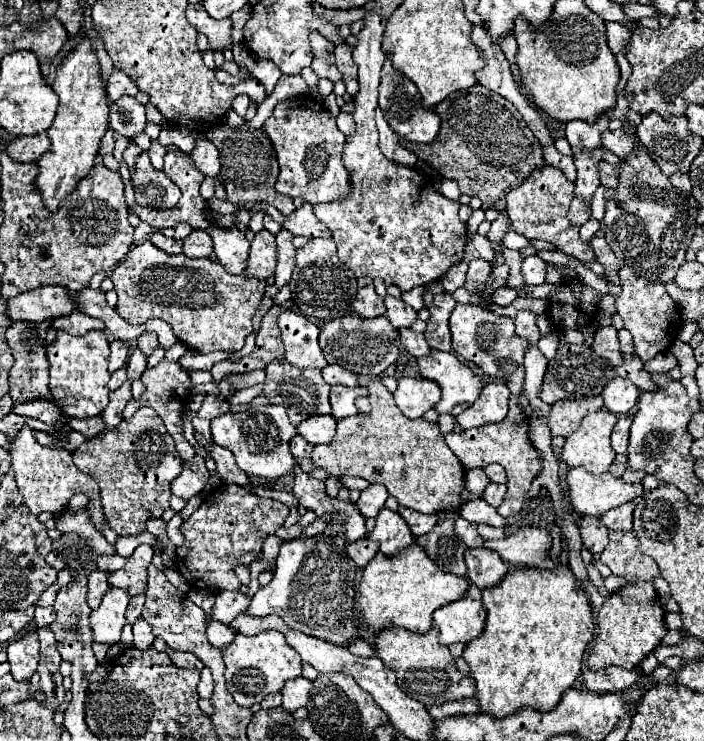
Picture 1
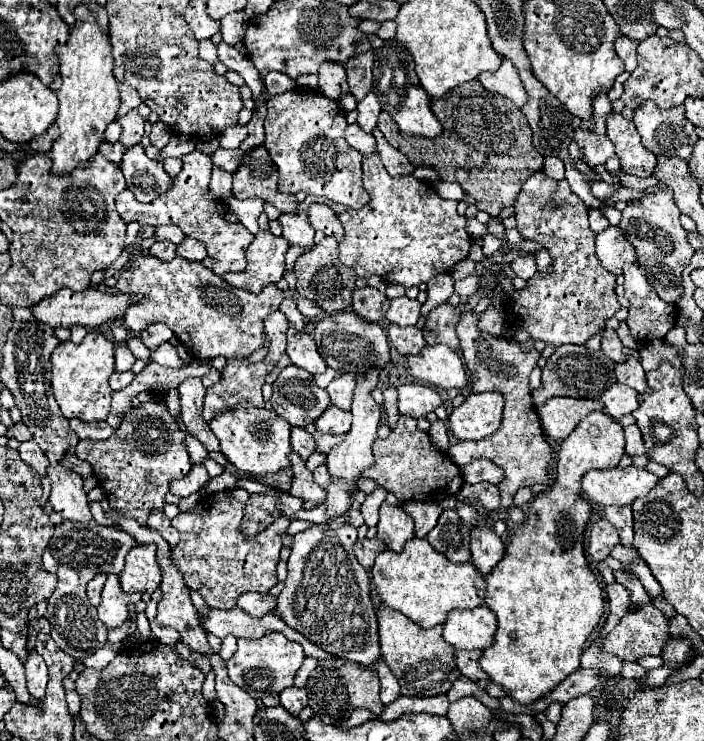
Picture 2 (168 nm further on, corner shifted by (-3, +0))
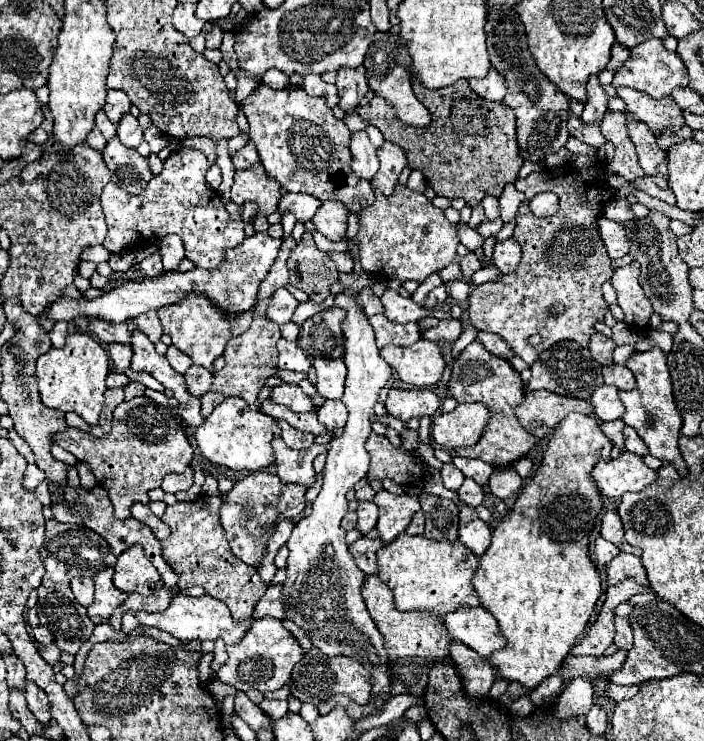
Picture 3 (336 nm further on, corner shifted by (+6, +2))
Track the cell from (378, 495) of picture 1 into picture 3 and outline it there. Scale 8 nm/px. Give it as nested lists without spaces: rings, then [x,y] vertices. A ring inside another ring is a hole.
[[[358,501],[358,531],[366,533],[370,529],[374,529],[376,519],[378,519],[378,507],[374,501]]]

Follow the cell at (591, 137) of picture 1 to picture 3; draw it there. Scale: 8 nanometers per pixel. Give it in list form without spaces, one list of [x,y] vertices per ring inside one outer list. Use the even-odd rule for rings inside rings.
[[[590,77],[588,79],[588,85],[586,85],[586,91],[588,91],[588,101],[586,101],[586,107],[582,111],[582,121],[586,125],[598,125],[606,113],[606,103],[608,103],[608,95],[604,93],[604,89],[600,87],[598,83],[598,77]]]

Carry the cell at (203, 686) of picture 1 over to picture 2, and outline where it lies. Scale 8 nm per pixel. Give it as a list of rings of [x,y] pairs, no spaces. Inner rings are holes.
[[[213,671],[207,673],[207,679],[203,683],[203,697],[207,701],[215,701],[217,699],[217,695],[215,695],[215,673]]]

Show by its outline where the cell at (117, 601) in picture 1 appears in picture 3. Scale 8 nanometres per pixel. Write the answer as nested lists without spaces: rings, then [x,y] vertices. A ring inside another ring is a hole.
[[[104,569],[94,577],[96,583],[96,593],[94,593],[94,603],[88,607],[88,617],[102,617],[104,621],[110,619],[114,609],[122,605],[128,597],[128,593],[122,593],[114,587],[112,583],[112,573],[114,569]]]

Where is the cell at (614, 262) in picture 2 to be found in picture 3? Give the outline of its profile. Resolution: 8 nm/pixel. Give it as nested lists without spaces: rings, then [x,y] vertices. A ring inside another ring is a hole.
[[[600,217],[598,219],[598,233],[602,237],[602,243],[604,243],[610,259],[618,259],[628,253],[628,239],[624,233],[624,227],[618,221],[610,221],[606,217]]]

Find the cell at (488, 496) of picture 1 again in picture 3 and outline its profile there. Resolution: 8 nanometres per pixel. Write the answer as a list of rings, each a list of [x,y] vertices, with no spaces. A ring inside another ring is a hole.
[[[464,479],[462,487],[458,489],[458,499],[470,507],[478,507],[484,499],[484,491],[482,487],[476,483],[476,481],[470,481],[470,479]]]

